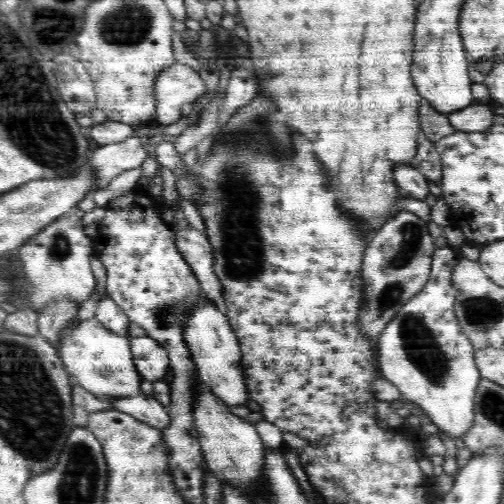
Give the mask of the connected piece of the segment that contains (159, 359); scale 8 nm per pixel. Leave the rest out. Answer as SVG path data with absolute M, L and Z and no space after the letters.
M148 335L129 339L132 358L141 376L151 383L164 381L169 371L168 351Z

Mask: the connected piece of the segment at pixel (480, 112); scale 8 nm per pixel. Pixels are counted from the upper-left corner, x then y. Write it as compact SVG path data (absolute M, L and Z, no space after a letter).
M480 104L463 108L448 115L448 120L456 132L483 132L494 124L494 106Z

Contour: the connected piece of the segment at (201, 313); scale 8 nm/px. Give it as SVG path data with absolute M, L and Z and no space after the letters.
M204 298L187 320L186 341L203 385L228 406L246 406L251 395L247 387L246 369L243 368L243 349L224 310Z

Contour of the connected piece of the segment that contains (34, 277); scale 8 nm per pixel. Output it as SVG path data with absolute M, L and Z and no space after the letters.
M69 214L57 218L26 242L19 252L27 278L25 294L11 302L14 306L32 307L39 312L56 300L71 300L76 304L90 300L96 288L96 278L88 259L93 254L93 241L86 235L81 218Z

